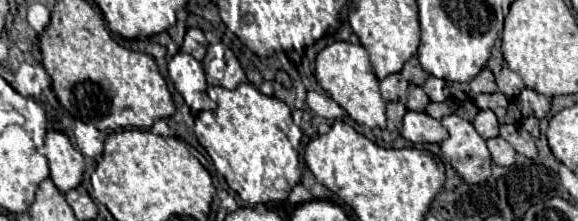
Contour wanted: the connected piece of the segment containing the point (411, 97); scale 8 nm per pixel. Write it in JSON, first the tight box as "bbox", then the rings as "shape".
{"bbox":[407,84,429,112],"shape":[[[411,84],[407,92],[407,108],[413,112],[423,112],[427,104],[429,104],[429,96],[423,92],[423,88]]]}

